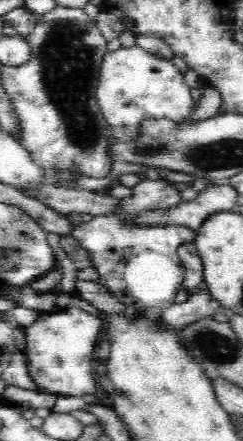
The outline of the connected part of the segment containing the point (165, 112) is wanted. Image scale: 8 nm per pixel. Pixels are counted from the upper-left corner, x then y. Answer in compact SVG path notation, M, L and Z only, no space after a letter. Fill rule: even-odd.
M137 45L121 47L115 51L107 52L102 61L99 72L99 85L96 91L97 104L103 112L107 125L111 128L114 139L129 140L139 132L139 123L148 116L155 119L184 120L195 111L195 102L191 96L189 86L183 80L181 72L171 60L153 55Z

